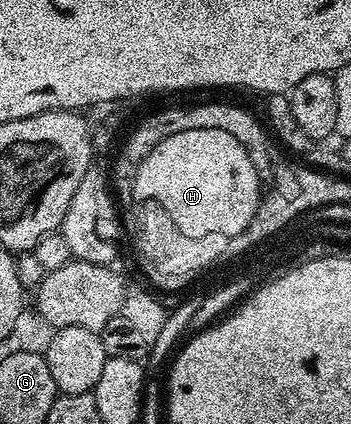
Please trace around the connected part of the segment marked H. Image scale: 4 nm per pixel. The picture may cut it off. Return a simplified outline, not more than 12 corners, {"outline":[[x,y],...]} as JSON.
{"outline":[[187,129],[133,188],[189,235],[242,236],[261,179],[231,133]]}

